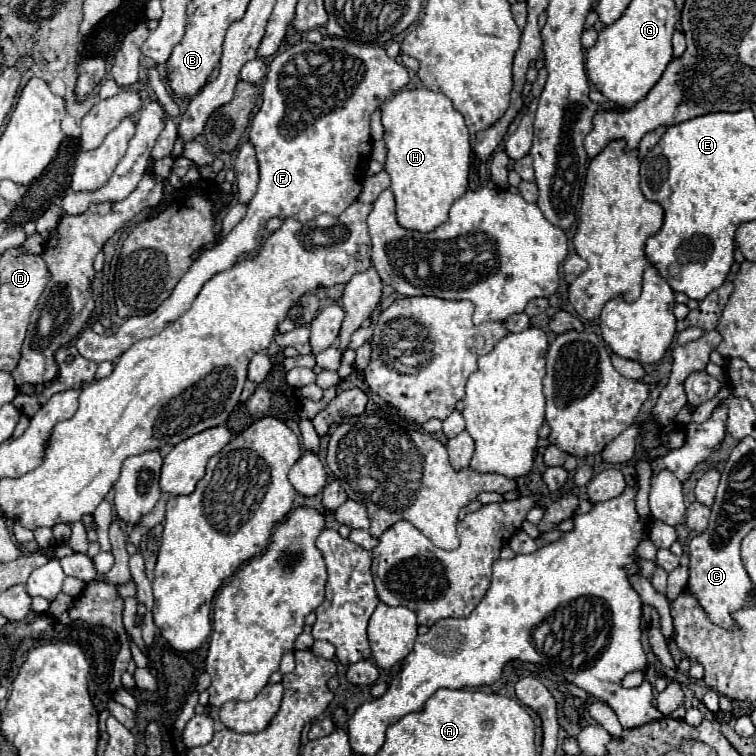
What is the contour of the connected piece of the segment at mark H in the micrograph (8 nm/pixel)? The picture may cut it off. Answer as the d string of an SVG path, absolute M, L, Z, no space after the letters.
M420 87L420 89L400 89L396 95L386 99L382 105L382 125L384 125L384 143L388 149L384 169L392 179L390 189L396 197L398 223L406 229L428 233L448 219L450 205L466 191L468 185L472 149L464 117L452 107L446 95Z

